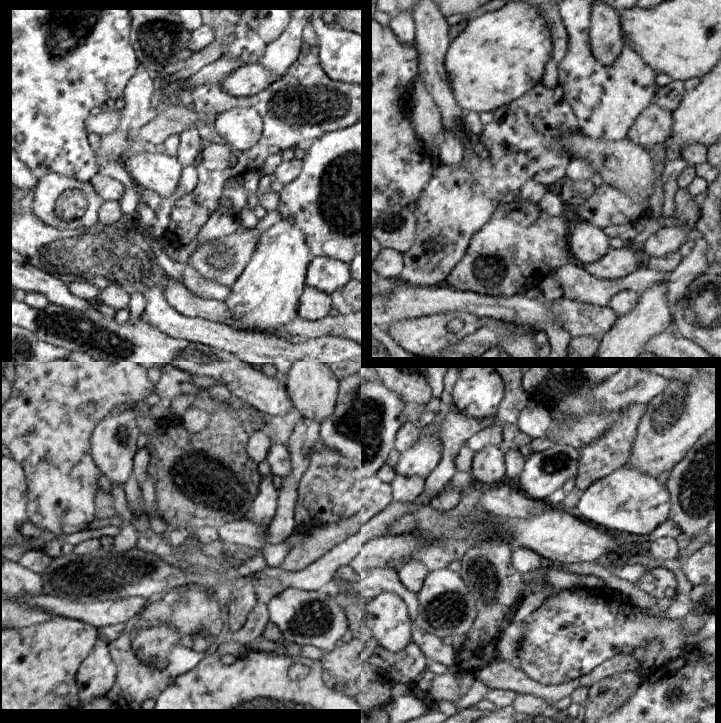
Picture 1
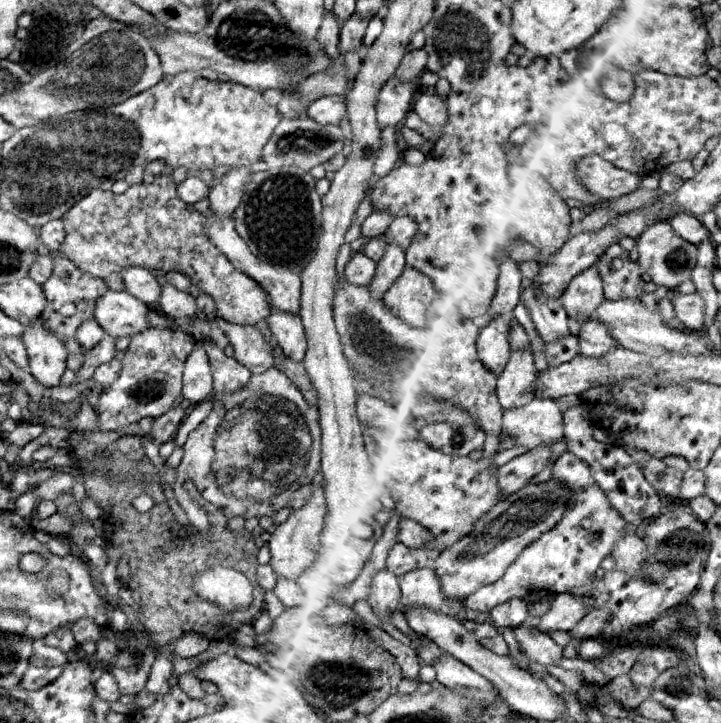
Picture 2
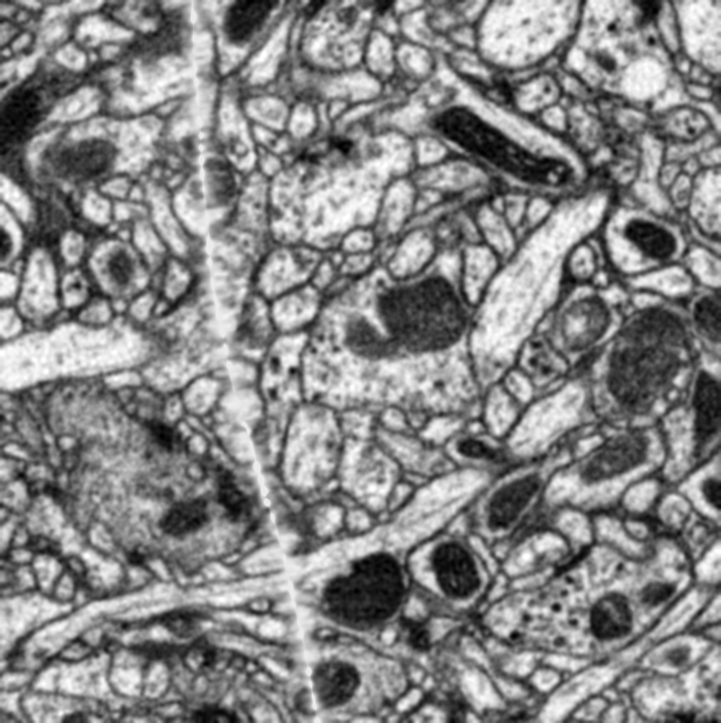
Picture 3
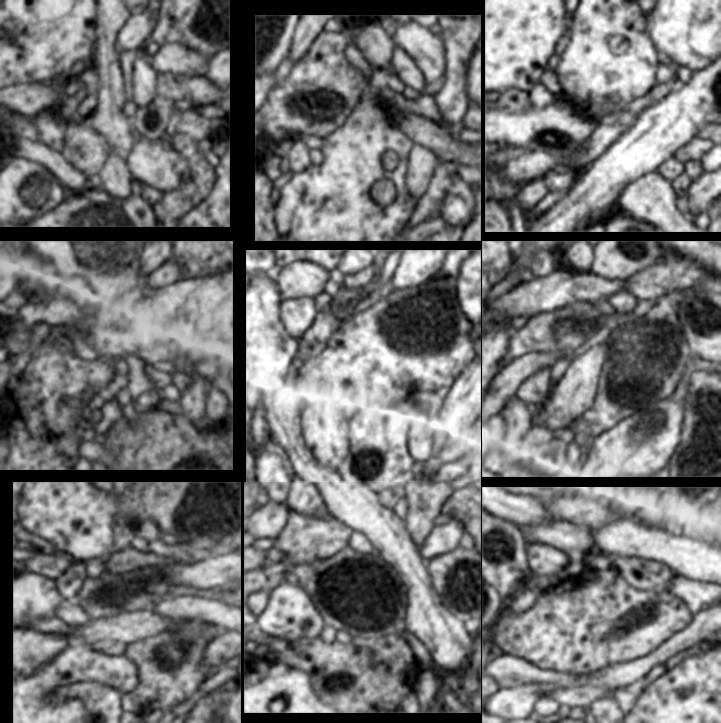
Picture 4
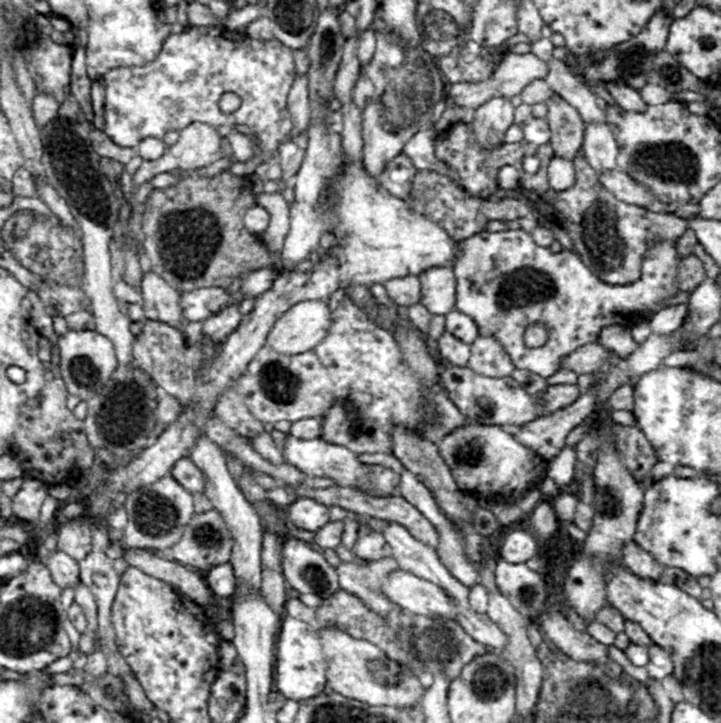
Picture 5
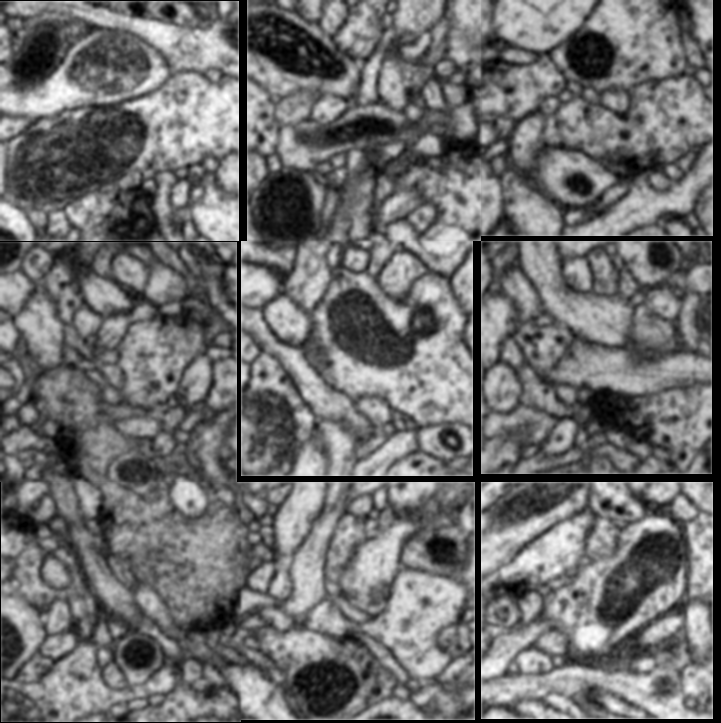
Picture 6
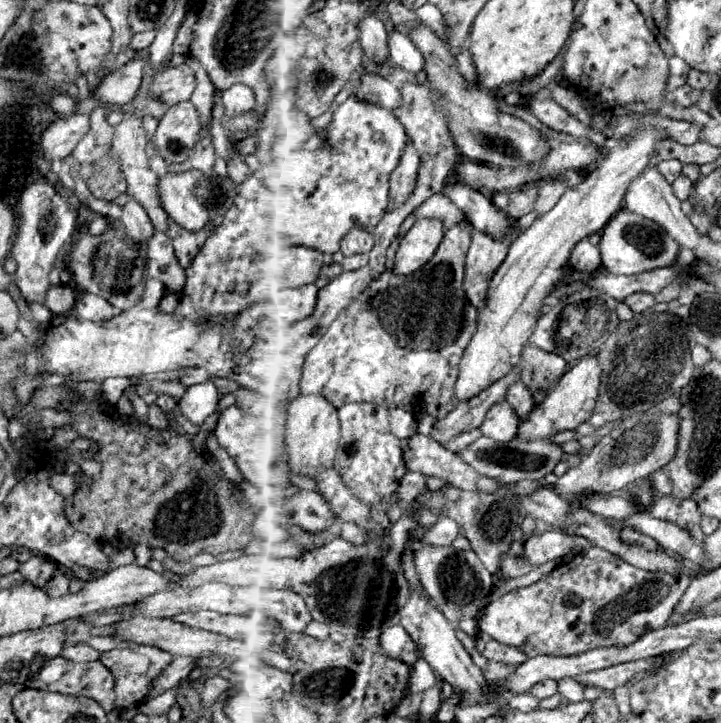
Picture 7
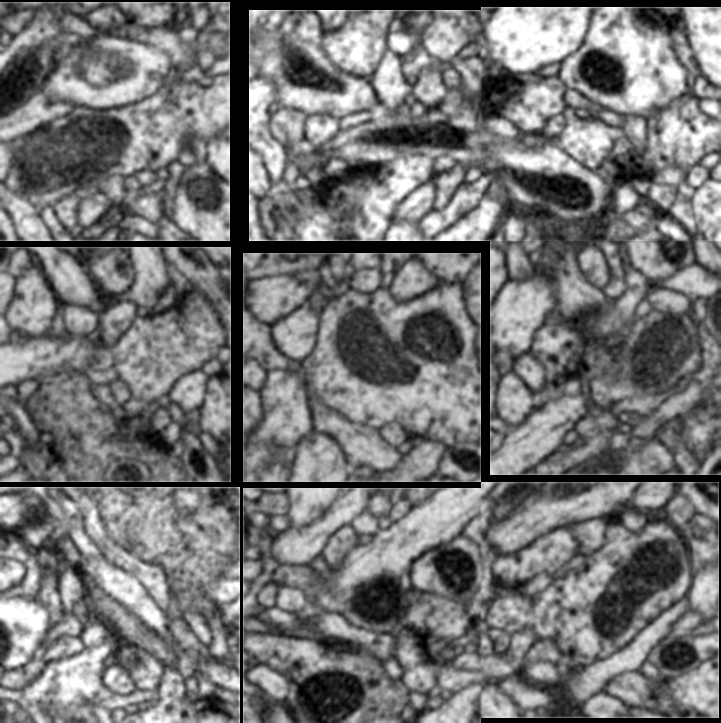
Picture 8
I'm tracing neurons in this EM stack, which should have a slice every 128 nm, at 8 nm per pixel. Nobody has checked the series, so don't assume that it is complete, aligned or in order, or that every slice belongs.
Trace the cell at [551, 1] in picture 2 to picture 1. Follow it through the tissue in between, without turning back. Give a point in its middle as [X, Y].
[500, 57]

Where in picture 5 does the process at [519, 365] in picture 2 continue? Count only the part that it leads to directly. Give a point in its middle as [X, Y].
[311, 515]

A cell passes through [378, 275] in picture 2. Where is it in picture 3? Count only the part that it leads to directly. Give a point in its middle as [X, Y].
[397, 208]

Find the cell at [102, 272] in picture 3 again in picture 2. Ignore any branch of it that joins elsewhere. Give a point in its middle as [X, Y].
[141, 283]

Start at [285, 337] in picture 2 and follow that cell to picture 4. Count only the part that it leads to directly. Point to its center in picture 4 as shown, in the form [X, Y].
[297, 315]

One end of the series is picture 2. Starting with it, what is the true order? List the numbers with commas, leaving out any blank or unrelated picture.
2, 6, 8, 3, 7, 4, 5, 1

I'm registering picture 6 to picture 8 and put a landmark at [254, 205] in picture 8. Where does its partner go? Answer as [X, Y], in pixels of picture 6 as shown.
[252, 194]

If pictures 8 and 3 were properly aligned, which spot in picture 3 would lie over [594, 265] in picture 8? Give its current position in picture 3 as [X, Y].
[584, 265]

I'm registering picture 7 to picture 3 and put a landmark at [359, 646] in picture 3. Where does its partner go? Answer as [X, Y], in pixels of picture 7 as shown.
[361, 645]

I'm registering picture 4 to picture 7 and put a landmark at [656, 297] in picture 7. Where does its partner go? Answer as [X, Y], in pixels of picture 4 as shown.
[650, 298]

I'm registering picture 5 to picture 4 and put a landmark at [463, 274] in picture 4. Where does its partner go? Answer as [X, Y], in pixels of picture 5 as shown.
[477, 438]

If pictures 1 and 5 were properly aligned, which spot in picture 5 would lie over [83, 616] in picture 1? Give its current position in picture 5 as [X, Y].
[30, 158]

